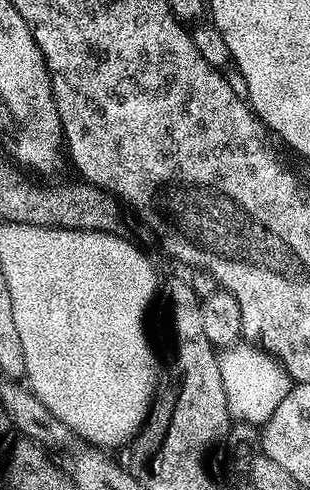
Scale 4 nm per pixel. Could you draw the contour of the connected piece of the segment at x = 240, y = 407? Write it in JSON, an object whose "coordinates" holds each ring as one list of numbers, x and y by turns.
{"coordinates":[[236,342,226,349,227,352,218,357,219,373,223,379,223,390,227,395,227,411,231,413,236,421,246,422,252,426,263,426,278,406,279,400,285,398,293,387,286,370,279,364,274,356,250,342]]}

